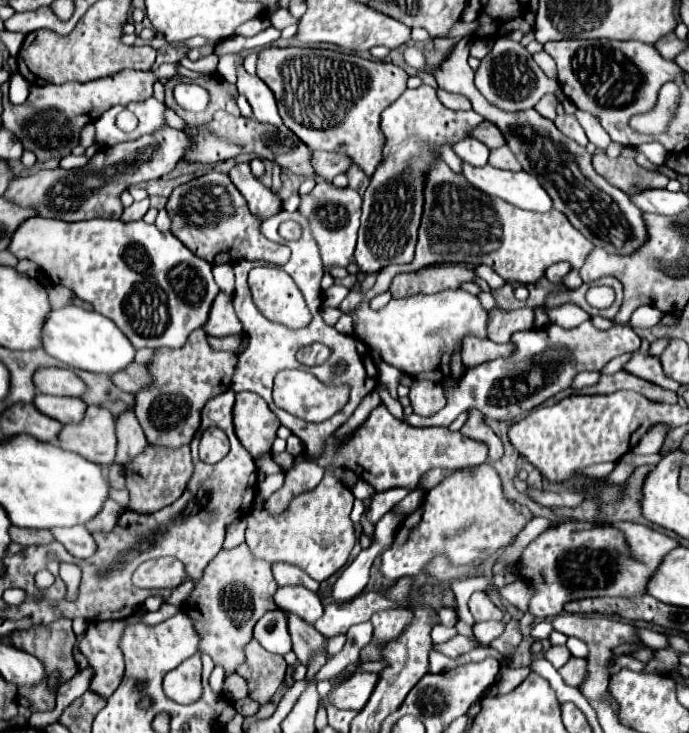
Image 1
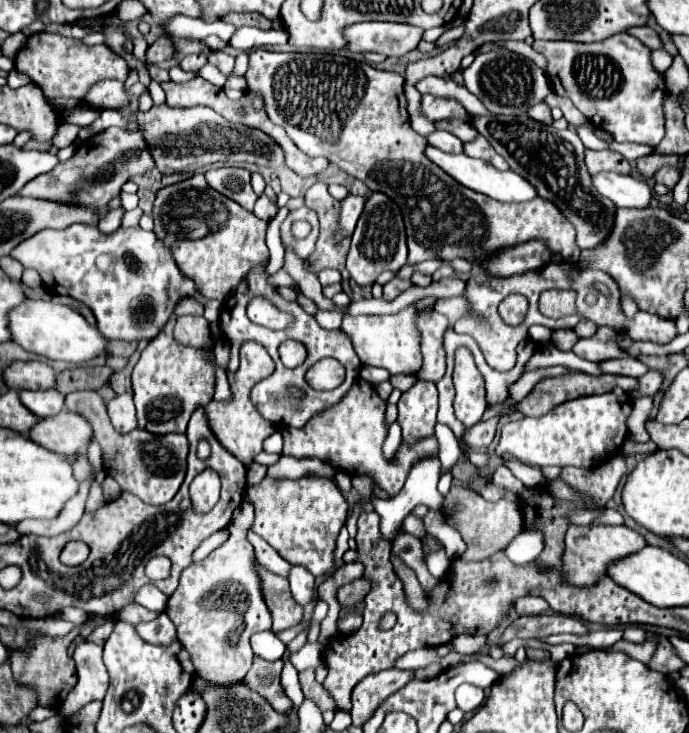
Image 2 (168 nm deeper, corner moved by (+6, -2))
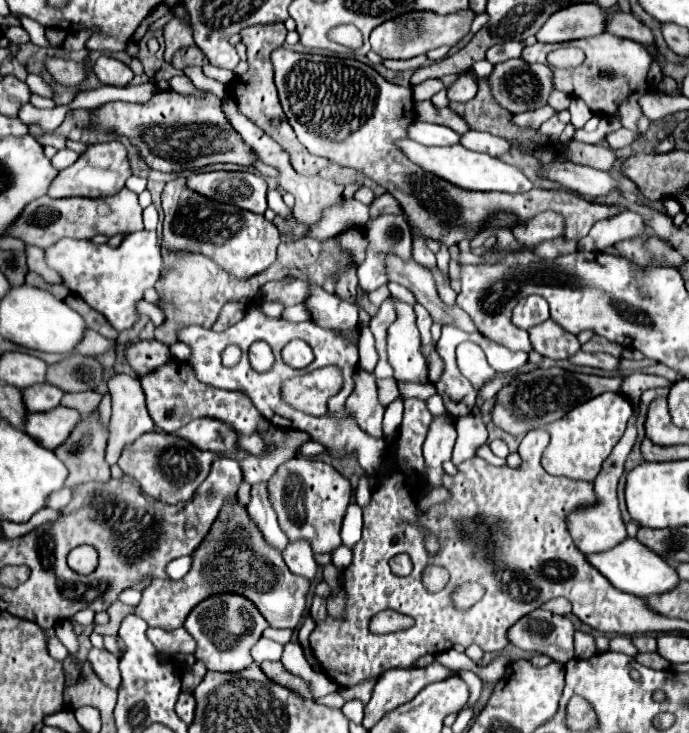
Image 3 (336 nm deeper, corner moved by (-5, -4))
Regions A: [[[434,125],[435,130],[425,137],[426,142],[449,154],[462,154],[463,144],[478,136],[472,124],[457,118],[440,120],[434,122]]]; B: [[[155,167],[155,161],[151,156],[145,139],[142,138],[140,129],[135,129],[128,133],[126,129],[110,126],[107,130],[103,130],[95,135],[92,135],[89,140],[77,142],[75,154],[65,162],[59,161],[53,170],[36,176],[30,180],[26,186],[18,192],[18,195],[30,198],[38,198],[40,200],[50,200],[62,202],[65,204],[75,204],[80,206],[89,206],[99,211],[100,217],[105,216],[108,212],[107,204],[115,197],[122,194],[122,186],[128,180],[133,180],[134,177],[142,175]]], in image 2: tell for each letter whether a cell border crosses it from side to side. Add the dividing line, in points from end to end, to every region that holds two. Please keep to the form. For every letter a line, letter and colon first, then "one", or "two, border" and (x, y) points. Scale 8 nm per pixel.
A: two, border (435, 129), (448, 131), (463, 143)
B: one

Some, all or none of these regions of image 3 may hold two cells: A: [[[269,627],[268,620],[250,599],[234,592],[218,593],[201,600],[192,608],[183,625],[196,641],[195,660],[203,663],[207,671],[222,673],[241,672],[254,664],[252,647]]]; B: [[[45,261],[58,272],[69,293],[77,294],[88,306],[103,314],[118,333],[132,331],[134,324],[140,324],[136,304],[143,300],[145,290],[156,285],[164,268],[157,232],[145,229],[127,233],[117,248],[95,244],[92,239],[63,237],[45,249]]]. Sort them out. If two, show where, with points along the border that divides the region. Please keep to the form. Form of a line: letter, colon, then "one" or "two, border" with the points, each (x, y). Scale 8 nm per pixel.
A: one
B: one

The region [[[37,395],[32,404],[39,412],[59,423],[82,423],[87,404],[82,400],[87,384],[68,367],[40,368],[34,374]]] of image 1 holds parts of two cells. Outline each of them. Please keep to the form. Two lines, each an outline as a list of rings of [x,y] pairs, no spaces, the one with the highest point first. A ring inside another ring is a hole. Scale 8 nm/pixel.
[[[68,367],[40,368],[34,374],[34,381],[37,393],[41,394],[82,399],[87,393],[87,384],[77,376],[74,369]]]
[[[41,393],[35,395],[32,404],[39,412],[63,425],[82,423],[87,408],[82,399]]]

